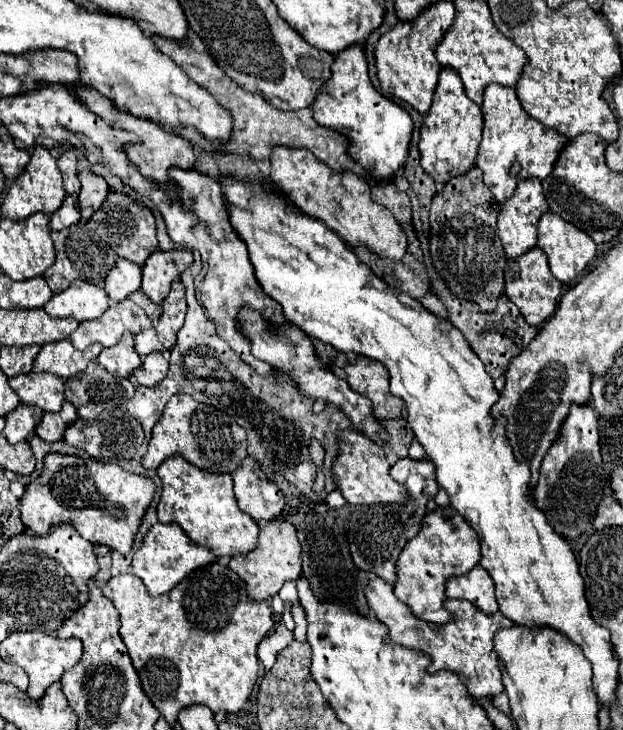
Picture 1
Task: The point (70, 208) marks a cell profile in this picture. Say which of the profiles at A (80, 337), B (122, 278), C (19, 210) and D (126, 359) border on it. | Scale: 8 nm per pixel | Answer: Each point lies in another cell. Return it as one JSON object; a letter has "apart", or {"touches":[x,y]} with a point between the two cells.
{"A":"apart","B":"apart","C":{"touches":[59,205]},"D":"apart"}

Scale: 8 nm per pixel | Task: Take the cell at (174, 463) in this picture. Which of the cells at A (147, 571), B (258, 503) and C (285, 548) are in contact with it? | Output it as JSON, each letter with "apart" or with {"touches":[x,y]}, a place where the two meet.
{"A":{"touches":[190,538]},"B":{"touches":[237,501]},"C":{"touches":[254,548]}}

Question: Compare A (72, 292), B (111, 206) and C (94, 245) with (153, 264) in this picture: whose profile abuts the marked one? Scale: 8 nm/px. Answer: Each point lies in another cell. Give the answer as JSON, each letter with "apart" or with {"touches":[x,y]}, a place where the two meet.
{"A":"apart","B":{"touches":[148,256]},"C":"apart"}

